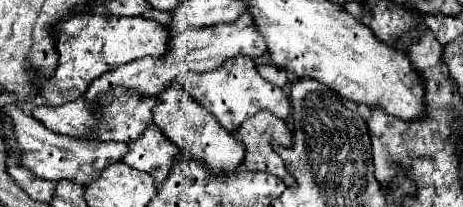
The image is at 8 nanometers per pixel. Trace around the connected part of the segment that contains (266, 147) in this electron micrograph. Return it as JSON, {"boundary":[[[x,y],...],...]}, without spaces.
{"boundary":[[[260,112],[252,116],[234,132],[236,139],[245,147],[244,166],[250,170],[270,170],[286,184],[292,184],[292,176],[284,168],[272,144],[276,142],[289,148],[292,146],[290,134],[288,126],[268,112]]]}

